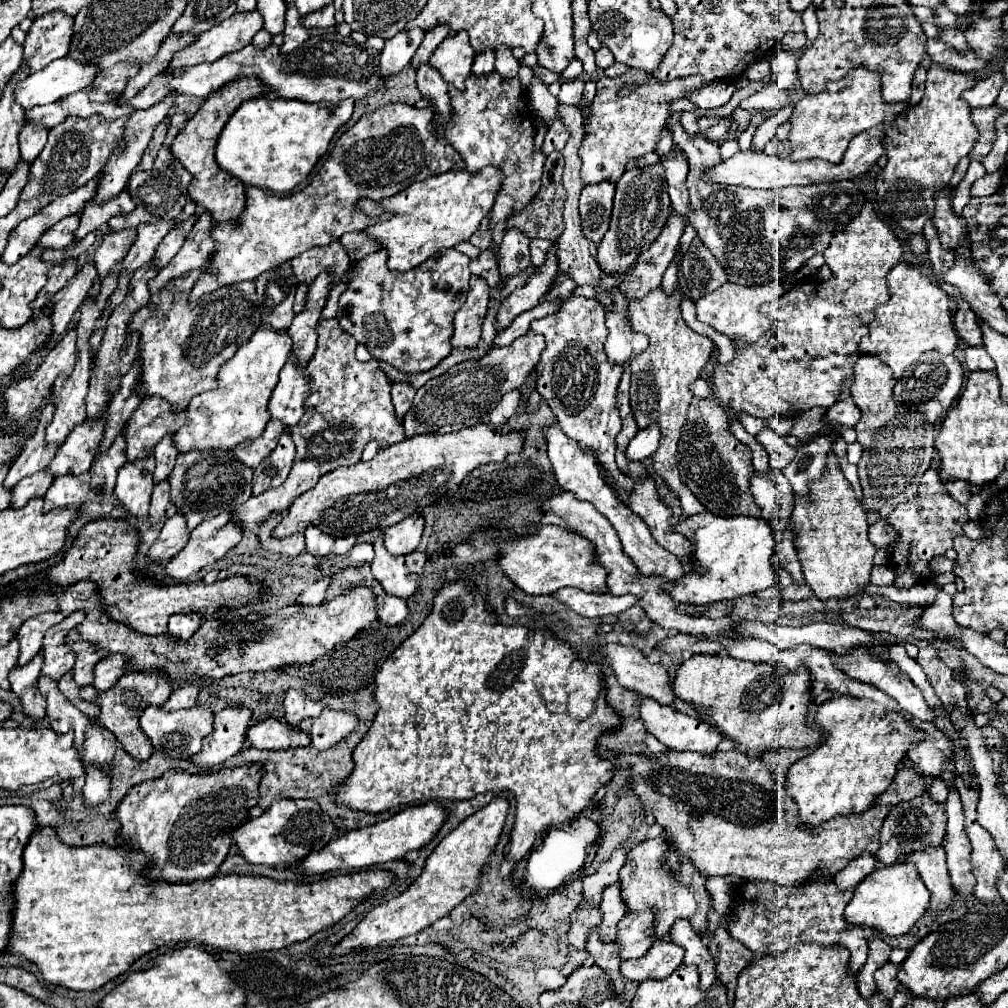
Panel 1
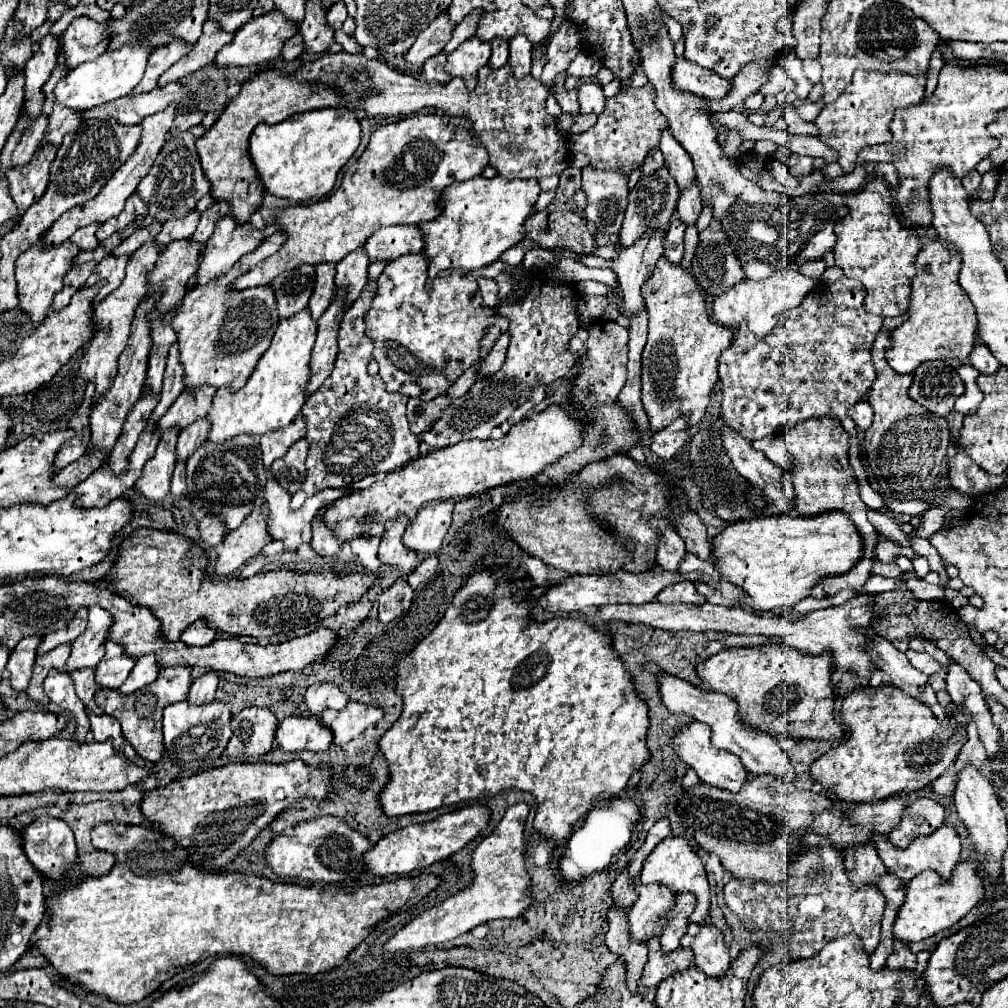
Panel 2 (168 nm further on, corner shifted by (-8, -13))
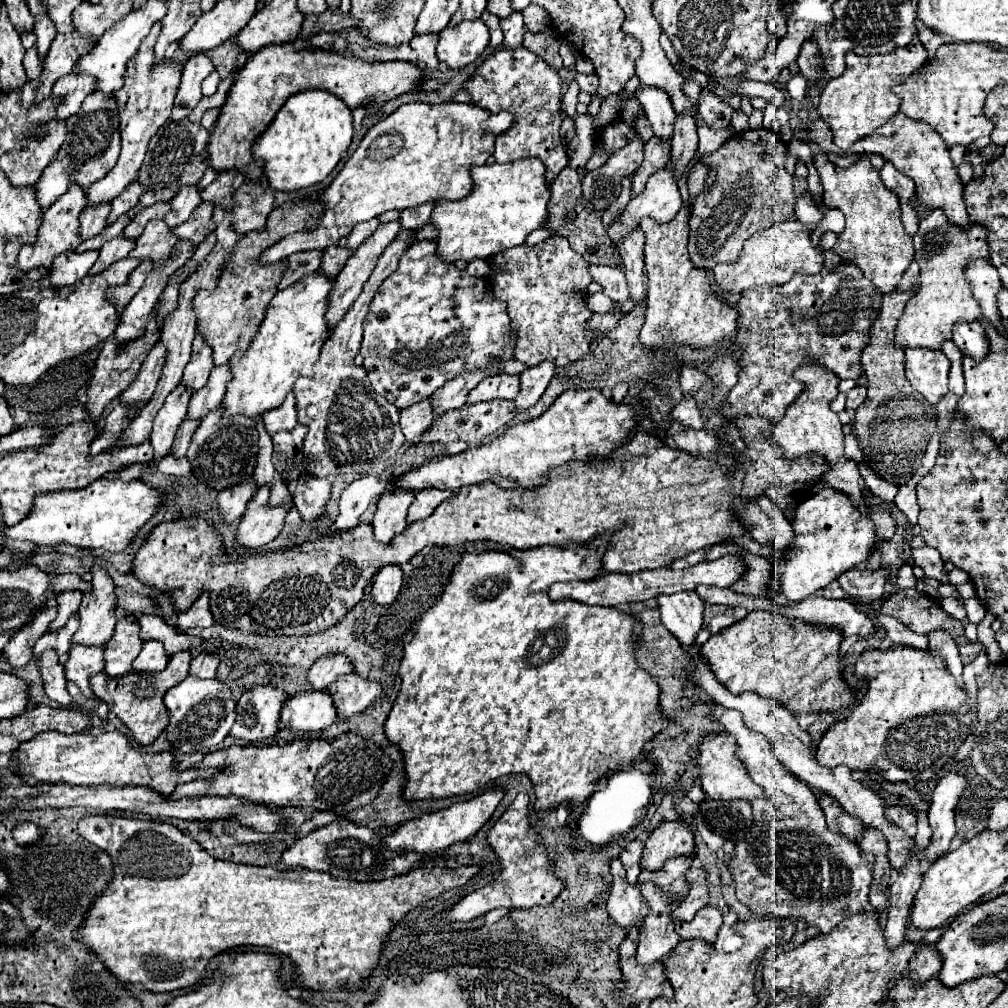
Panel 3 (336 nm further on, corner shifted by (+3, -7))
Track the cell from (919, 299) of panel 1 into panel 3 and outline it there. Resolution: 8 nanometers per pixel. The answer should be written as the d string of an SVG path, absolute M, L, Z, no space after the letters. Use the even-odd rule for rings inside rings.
M942 208L932 210L928 218L920 222L914 236L916 262L920 264L920 290L908 300L902 318L896 328L896 346L900 348L934 348L940 350L944 340L950 340L952 326L958 320L974 322L982 318L980 304L976 302L970 282L964 278L964 268L972 260L990 260L988 252L988 228L984 224L968 224L962 228L952 224Z

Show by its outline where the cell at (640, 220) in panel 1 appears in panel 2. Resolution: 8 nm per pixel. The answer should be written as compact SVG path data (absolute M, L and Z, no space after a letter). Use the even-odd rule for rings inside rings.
M665 166L653 174L641 176L637 186L629 192L629 204L617 240L619 250L633 246L639 238L643 238L643 234L653 234L655 230L667 230L673 220L677 200L679 200L679 190L675 190L675 180L669 176Z

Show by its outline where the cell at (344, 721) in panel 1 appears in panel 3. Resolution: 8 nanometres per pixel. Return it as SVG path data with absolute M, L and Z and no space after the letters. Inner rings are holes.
M352 672L334 680L328 692L334 698L338 718L346 720L368 708L382 694L382 684L376 680L366 680Z

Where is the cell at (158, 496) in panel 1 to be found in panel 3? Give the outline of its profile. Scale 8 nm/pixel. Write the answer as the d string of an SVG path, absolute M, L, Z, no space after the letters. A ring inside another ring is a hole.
M188 418L180 424L180 428L176 432L176 438L174 438L174 446L172 446L172 454L176 458L184 458L184 454L190 446L190 440L192 440L198 426L200 426L200 420L188 420Z

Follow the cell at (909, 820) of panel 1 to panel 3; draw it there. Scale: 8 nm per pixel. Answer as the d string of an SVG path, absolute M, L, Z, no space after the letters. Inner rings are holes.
M892 806L892 808L886 810L886 816L888 816L888 820L892 820L900 828L904 828L908 836L916 834L916 814L912 812L912 808L908 808L908 806Z

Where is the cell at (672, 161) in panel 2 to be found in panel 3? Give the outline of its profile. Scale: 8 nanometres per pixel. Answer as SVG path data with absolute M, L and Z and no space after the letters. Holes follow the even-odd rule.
M640 84L634 94L640 100L640 104L644 106L644 112L648 114L648 120L654 128L654 134L668 140L672 136L674 118L676 118L676 112L672 108L668 94L662 88L644 86L644 84Z

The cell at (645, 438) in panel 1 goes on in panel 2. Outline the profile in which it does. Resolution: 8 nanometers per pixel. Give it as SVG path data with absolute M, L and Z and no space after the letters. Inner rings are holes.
M677 418L667 428L653 434L653 442L649 446L653 456L657 456L659 460L669 460L685 444L685 440L689 436L685 420L687 418Z

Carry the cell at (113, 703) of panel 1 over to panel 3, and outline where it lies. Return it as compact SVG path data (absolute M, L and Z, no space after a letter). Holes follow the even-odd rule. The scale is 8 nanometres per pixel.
M186 650L186 652L174 654L170 658L170 662L168 662L168 668L164 672L128 672L126 676L118 676L118 678L112 678L106 672L100 672L100 674L92 676L90 688L92 688L94 696L104 700L108 704L110 712L128 726L128 730L134 736L134 740L138 744L142 744L142 746L148 746L168 726L170 714L168 714L166 704L164 704L164 694L174 684L182 682L190 674L188 672L190 660L192 660L192 654Z

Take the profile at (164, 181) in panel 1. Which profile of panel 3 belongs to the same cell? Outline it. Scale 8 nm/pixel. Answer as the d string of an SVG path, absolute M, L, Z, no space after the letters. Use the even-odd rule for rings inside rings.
M188 118L178 120L178 122L168 120L150 140L144 164L138 172L138 180L144 186L148 186L148 192L140 198L140 202L144 206L152 202L170 202L182 186L198 184L208 168L208 162L206 162L208 140L210 140L210 132L202 128L202 124L194 124Z

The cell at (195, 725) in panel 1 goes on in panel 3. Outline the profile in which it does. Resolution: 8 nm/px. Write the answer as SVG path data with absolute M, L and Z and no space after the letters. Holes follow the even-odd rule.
M188 676L166 692L164 702L170 712L170 724L166 728L168 740L182 752L208 752L216 748L228 736L236 718L236 700L232 698L232 690L216 678L202 680L198 676Z

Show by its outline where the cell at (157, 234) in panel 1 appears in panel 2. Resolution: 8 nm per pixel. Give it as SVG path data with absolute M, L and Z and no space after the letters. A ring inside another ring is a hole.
M193 210L191 214L187 214L187 218L179 218L179 220L169 220L161 226L161 232L155 236L155 244L159 248L165 248L169 242L173 240L183 240L183 238L191 238L191 234L197 228L199 222L199 214Z

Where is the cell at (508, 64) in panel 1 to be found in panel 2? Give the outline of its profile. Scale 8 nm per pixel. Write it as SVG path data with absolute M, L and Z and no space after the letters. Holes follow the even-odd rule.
M519 36L509 42L509 66L515 74L515 78L525 78L529 76L531 70L531 42L527 38Z

